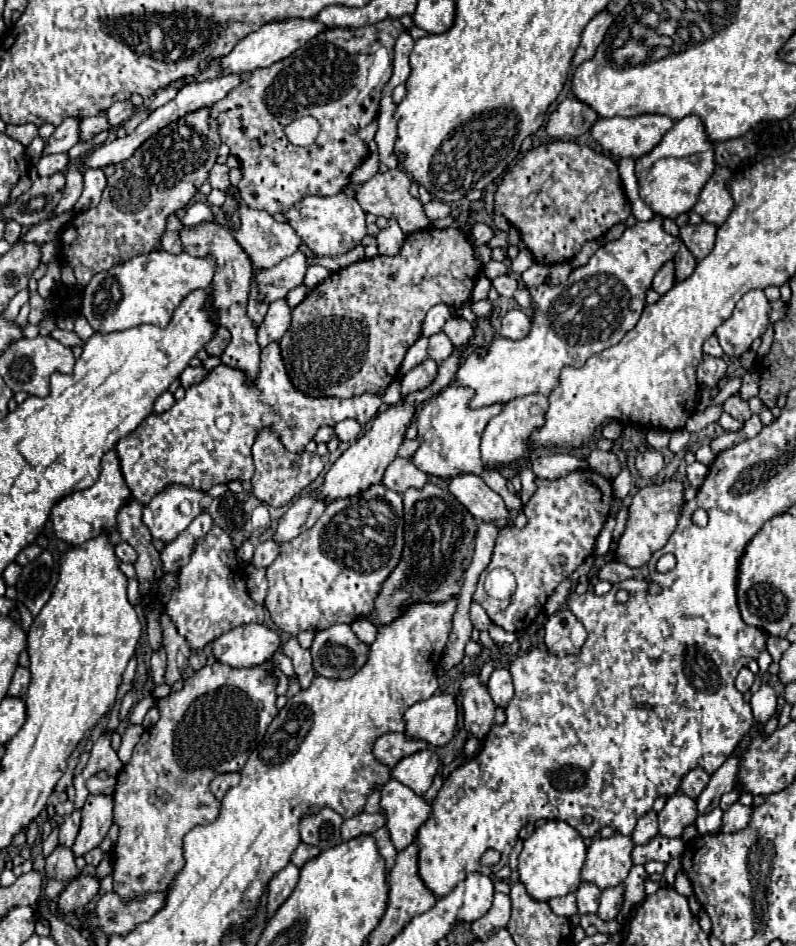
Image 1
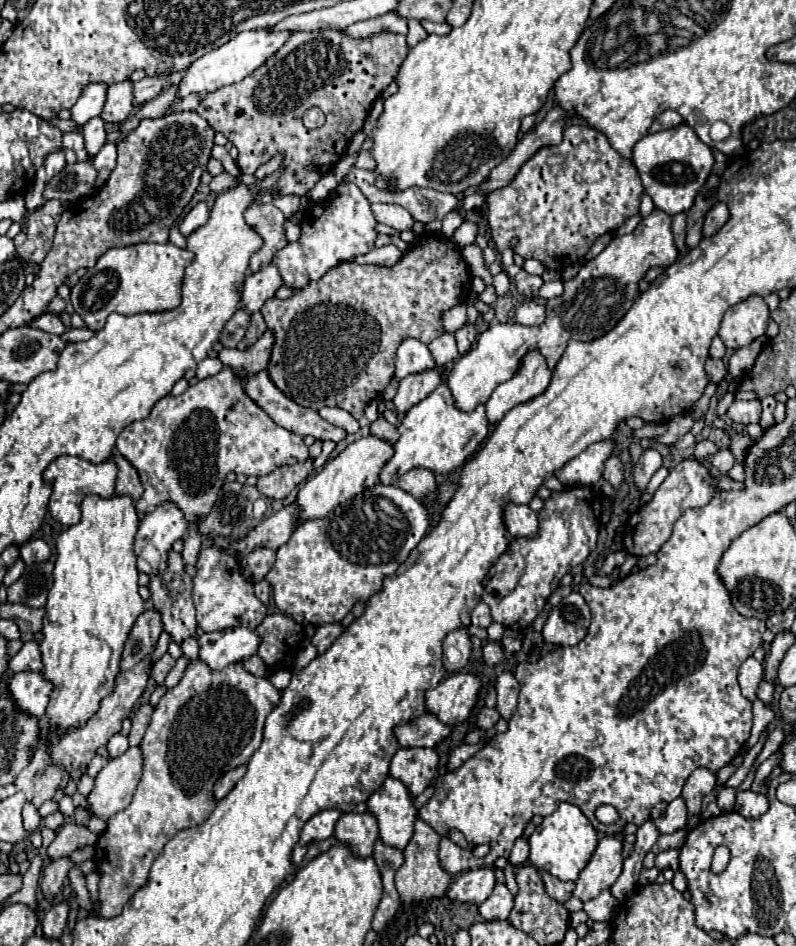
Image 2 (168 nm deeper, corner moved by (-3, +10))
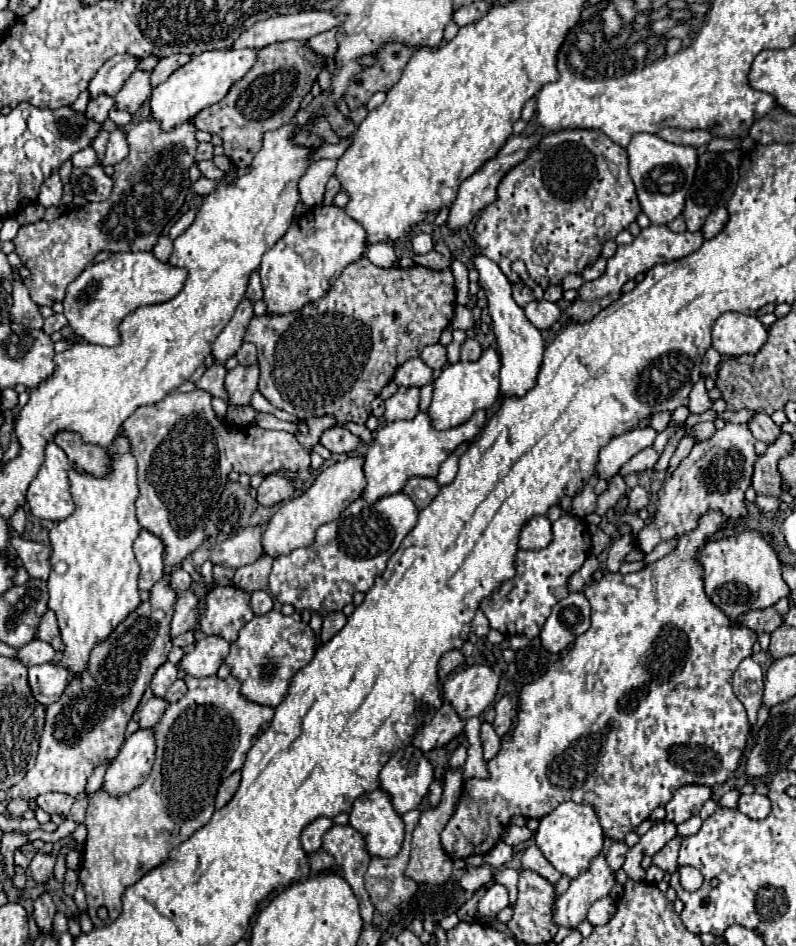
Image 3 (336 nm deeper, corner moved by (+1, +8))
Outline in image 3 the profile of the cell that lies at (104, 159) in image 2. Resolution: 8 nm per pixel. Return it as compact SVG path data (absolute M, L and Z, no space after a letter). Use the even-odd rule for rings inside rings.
M117 128L111 132L111 138L107 142L107 152L105 152L105 160L103 160L103 166L107 164L117 164L121 162L129 152L129 144L127 144L127 134L125 130Z

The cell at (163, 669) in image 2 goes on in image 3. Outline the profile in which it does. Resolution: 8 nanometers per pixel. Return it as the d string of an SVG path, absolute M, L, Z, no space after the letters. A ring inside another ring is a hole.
M165 662L157 672L155 672L155 676L153 676L153 680L151 680L151 690L153 690L153 694L155 696L165 696L167 694L167 688L177 680L177 666L175 664L171 664L171 662Z

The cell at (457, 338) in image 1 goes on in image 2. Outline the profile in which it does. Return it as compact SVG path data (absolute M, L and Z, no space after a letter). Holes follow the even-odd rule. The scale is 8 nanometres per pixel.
M465 324L465 326L461 326L461 328L455 332L455 338L457 338L457 348L459 348L459 352L465 354L465 352L471 348L471 344L475 342L475 338L477 338L477 330L475 330L473 324Z

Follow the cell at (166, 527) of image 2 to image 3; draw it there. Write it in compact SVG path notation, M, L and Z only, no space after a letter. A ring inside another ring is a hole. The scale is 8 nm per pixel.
M141 530L135 540L135 556L141 566L139 572L139 590L151 590L163 576L163 544L157 536L147 530Z

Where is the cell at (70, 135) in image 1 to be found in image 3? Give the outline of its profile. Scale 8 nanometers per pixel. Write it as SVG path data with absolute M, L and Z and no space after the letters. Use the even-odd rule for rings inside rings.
M129 54L113 56L111 60L107 60L103 68L89 82L91 98L99 96L101 92L109 92L109 96L115 96L123 88L125 80L137 70L137 64L139 64L139 58Z

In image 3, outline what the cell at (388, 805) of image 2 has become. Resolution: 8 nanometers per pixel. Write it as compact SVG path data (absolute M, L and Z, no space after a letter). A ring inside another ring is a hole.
M381 788L369 794L359 796L353 802L353 810L349 814L349 826L353 826L365 840L365 850L369 852L369 856L379 856L379 858L393 858L403 844L403 820L401 816L393 810L391 806L391 798L387 796L387 792L383 792Z

